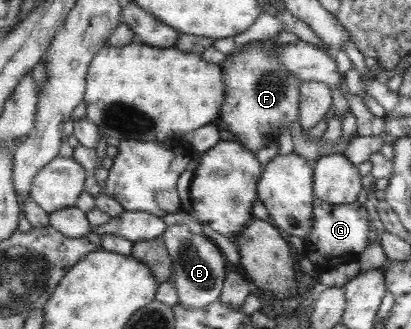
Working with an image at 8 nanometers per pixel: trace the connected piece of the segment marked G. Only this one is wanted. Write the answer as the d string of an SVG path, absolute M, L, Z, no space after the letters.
M313 198L313 221L309 234L302 239L303 252L317 266L317 273L335 268L337 264L351 262L365 250L367 246L368 214L357 202L353 204L332 205Z

